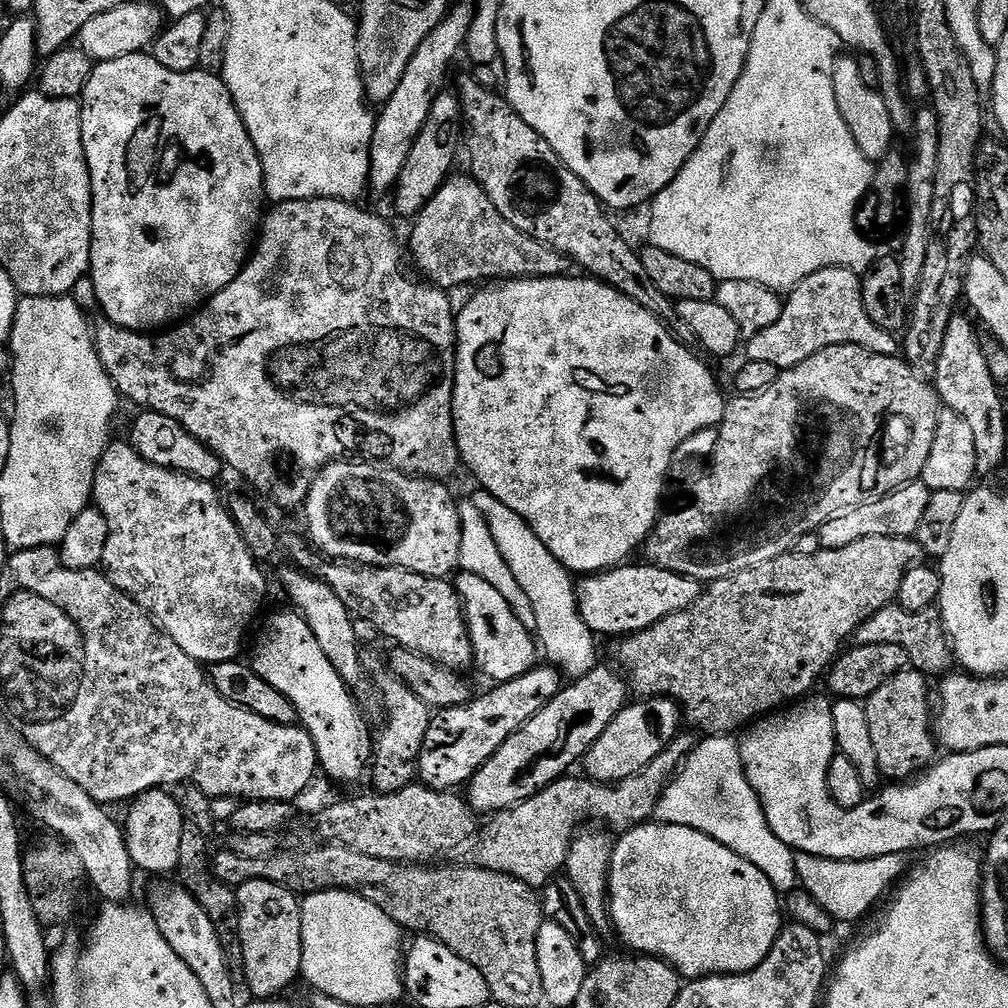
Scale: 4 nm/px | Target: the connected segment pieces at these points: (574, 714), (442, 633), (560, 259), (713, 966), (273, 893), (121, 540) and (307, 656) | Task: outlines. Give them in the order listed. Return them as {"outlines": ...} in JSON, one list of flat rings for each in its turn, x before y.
{"outlines":[[[597,666,586,675,565,683,560,693,546,707,538,710,524,728,502,742,498,751,472,775,466,785,466,801,474,813,499,814,506,808,526,802,583,761,590,746,598,742,606,726,610,726,612,719,630,700,627,679,613,668]],[[324,562,318,571,319,579,326,582,326,586,330,586,330,590,334,590,334,594,338,594,338,598,342,598,342,602,350,610,355,610,361,617,371,617,379,635,386,638,396,640,395,642,401,648,409,648,411,652,417,652,422,654,426,658,430,658,434,663,442,665,444,668,450,668,453,670,465,670,464,668,472,668,474,664,474,657,472,654,472,643,468,637,468,623,464,620,464,606,460,602,460,596,456,592,455,583,449,582,447,579,438,576,423,576,417,572,411,572,405,568,369,568,367,566,361,566,358,564,350,564,347,562]],[[468,174,449,176,438,194,434,194,420,215,415,217,413,224,416,225,408,244,406,240,411,263,414,268,416,263,415,271,437,288,453,290,463,284,479,285,481,282,526,276,567,276,570,272,568,257,530,238,530,234,522,234,518,226,506,222,506,218,498,214,498,206,490,202,484,187]],[[649,822,638,828,629,828,615,841,612,850,612,865,608,871,608,911,610,913,610,924,616,932,629,944,631,951,645,956,658,956,672,965,685,981,691,982,700,979,701,976,740,976,757,968,760,963,770,954,774,942,780,937,780,930,785,923,786,916,782,911,782,896,776,887,746,858,734,854,722,842,710,838,693,828,678,826,677,824,662,824]],[[245,880,235,889,240,909,240,952,244,956,244,976,257,1000,284,994,302,973,302,914,297,893,269,880]],[[109,443,102,454,92,487,92,500,109,527,102,565,104,575,201,666,237,659,244,635,260,612,268,584,260,569,263,567,246,546,229,505,220,501,215,483,154,466,133,450,131,443,116,443]],[[295,610,287,611,269,618,250,657,252,669,294,702,299,723,312,736,323,775,325,772,332,780,352,784,363,772,365,775,372,755,373,733,368,733,368,724,356,705,357,697,344,685,338,670,330,666,330,658,322,654,322,646,318,646,318,638,314,638,304,617]]]}

